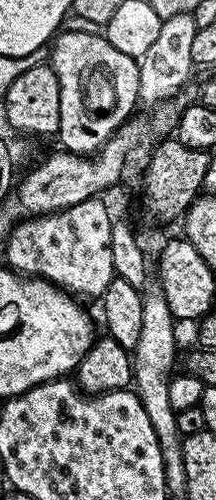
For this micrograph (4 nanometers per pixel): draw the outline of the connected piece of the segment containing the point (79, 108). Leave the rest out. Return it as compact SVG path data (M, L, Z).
M68 29L53 38L54 50L48 57L48 64L56 71L56 79L60 79L60 127L56 137L62 140L61 148L65 152L94 155L118 132L121 125L131 120L133 113L130 112L139 108L140 71L137 60L124 55L124 51L116 51L116 47L112 47L101 32L85 33L82 29Z

